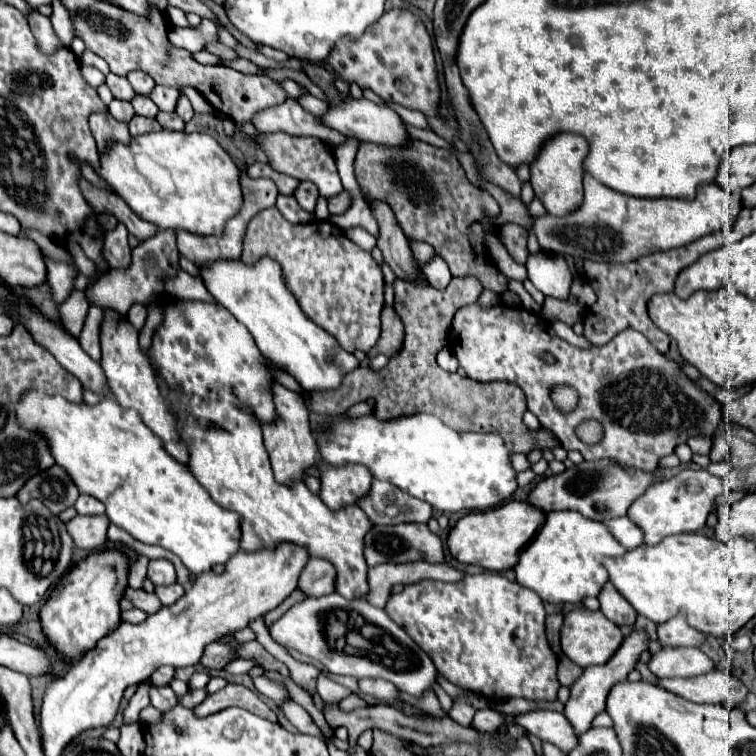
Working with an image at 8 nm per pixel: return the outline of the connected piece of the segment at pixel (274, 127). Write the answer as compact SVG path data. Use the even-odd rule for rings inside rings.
M286 98L276 108L266 108L254 116L254 126L260 132L288 132L292 136L318 136L332 146L342 146L348 136L340 134L338 130L320 122L318 116L310 114L300 106L296 98Z

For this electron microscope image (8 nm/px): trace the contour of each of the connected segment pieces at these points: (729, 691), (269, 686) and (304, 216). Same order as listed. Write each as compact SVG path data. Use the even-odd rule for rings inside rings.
M722 670L698 678L668 678L658 684L696 704L724 704L738 708L748 696L748 688Z
M264 676L254 678L254 686L256 686L256 690L258 690L260 694L264 694L264 696L270 698L270 700L274 700L276 704L280 704L282 700L288 698L288 692L286 692L286 688L284 688L282 684L272 682L272 680L264 678Z
M278 194L276 207L292 224L308 224L315 220L314 214L303 210L293 196Z

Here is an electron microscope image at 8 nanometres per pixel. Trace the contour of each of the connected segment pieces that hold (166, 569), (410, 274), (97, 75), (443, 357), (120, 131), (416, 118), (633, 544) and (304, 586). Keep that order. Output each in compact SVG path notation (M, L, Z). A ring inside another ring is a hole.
M150 560L148 564L148 578L154 582L154 584L160 584L160 586L170 586L176 582L176 570L174 570L174 564L170 560Z
M370 200L368 206L380 226L378 248L384 254L384 262L394 270L394 274L398 278L414 280L420 274L420 270L414 264L412 250L408 246L408 238L400 230L392 208L386 202L376 202L376 200Z
M80 64L80 72L84 76L84 80L92 86L92 88L98 88L100 84L104 84L104 74L94 68L94 66L88 66L88 64Z
M442 348L438 352L438 364L444 370L448 370L448 372L456 372L456 368L458 368L458 362L456 362L456 358L454 358L454 354L452 354L450 348Z
M108 112L106 114L92 114L90 116L90 130L92 130L92 136L98 144L98 152L104 152L112 140L122 142L122 144L130 144L128 124L118 122Z
M390 104L390 108L394 108L406 124L416 126L416 128L430 128L428 120L426 120L426 116L422 112L416 112L416 110L410 110L410 108L402 108L402 106L396 106L396 104Z
M630 518L628 520L606 520L604 524L606 524L608 532L614 534L614 538L626 550L642 546L642 532L638 530L638 526L634 526L634 522L630 522Z
M312 558L300 574L298 588L306 596L326 596L334 592L336 568L324 558Z

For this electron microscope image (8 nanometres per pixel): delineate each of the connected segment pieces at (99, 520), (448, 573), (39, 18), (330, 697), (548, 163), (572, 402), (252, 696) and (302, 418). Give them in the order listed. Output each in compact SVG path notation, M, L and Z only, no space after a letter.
M106 514L102 516L76 516L70 522L66 522L66 528L74 540L74 544L82 550L98 550L106 544L106 532L108 532L110 520Z
M426 560L406 562L406 564L378 564L368 570L368 594L362 600L370 602L376 608L384 608L390 588L394 584L408 584L420 580L440 580L440 582L458 582L464 574L446 564L432 564Z
M34 12L28 16L28 24L32 28L32 34L36 38L36 44L38 44L38 50L42 54L54 54L56 50L60 48L66 48L64 42L56 36L52 24L50 24L50 18Z
M322 674L318 676L318 694L322 696L324 702L338 704L351 693L348 688L330 680L330 678L326 678L326 676L322 676Z
M558 132L552 138L542 144L538 150L538 156L534 158L534 164L530 166L530 182L534 188L534 194L542 200L544 208L550 214L568 214L570 210L578 208L582 202L582 164L588 154L588 142L582 134L574 132Z
M556 384L550 390L550 400L562 414L570 414L578 406L578 392L568 384Z
M228 684L220 692L210 694L204 702L200 702L196 708L192 708L192 712L194 712L194 716L202 718L202 716L210 716L222 708L228 708L228 706L240 706L262 718L268 718L270 722L278 722L276 714L270 710L270 706L264 700L260 700L260 696L256 692L252 692L240 684Z
M274 382L272 396L274 396L274 406L276 406L276 416L274 416L274 420L262 424L264 446L268 450L276 480L280 484L290 484L292 478L302 478L304 468L310 468L316 462L316 452L318 452L316 438L310 432L308 408L304 406L304 400L296 392L290 392L282 384Z

